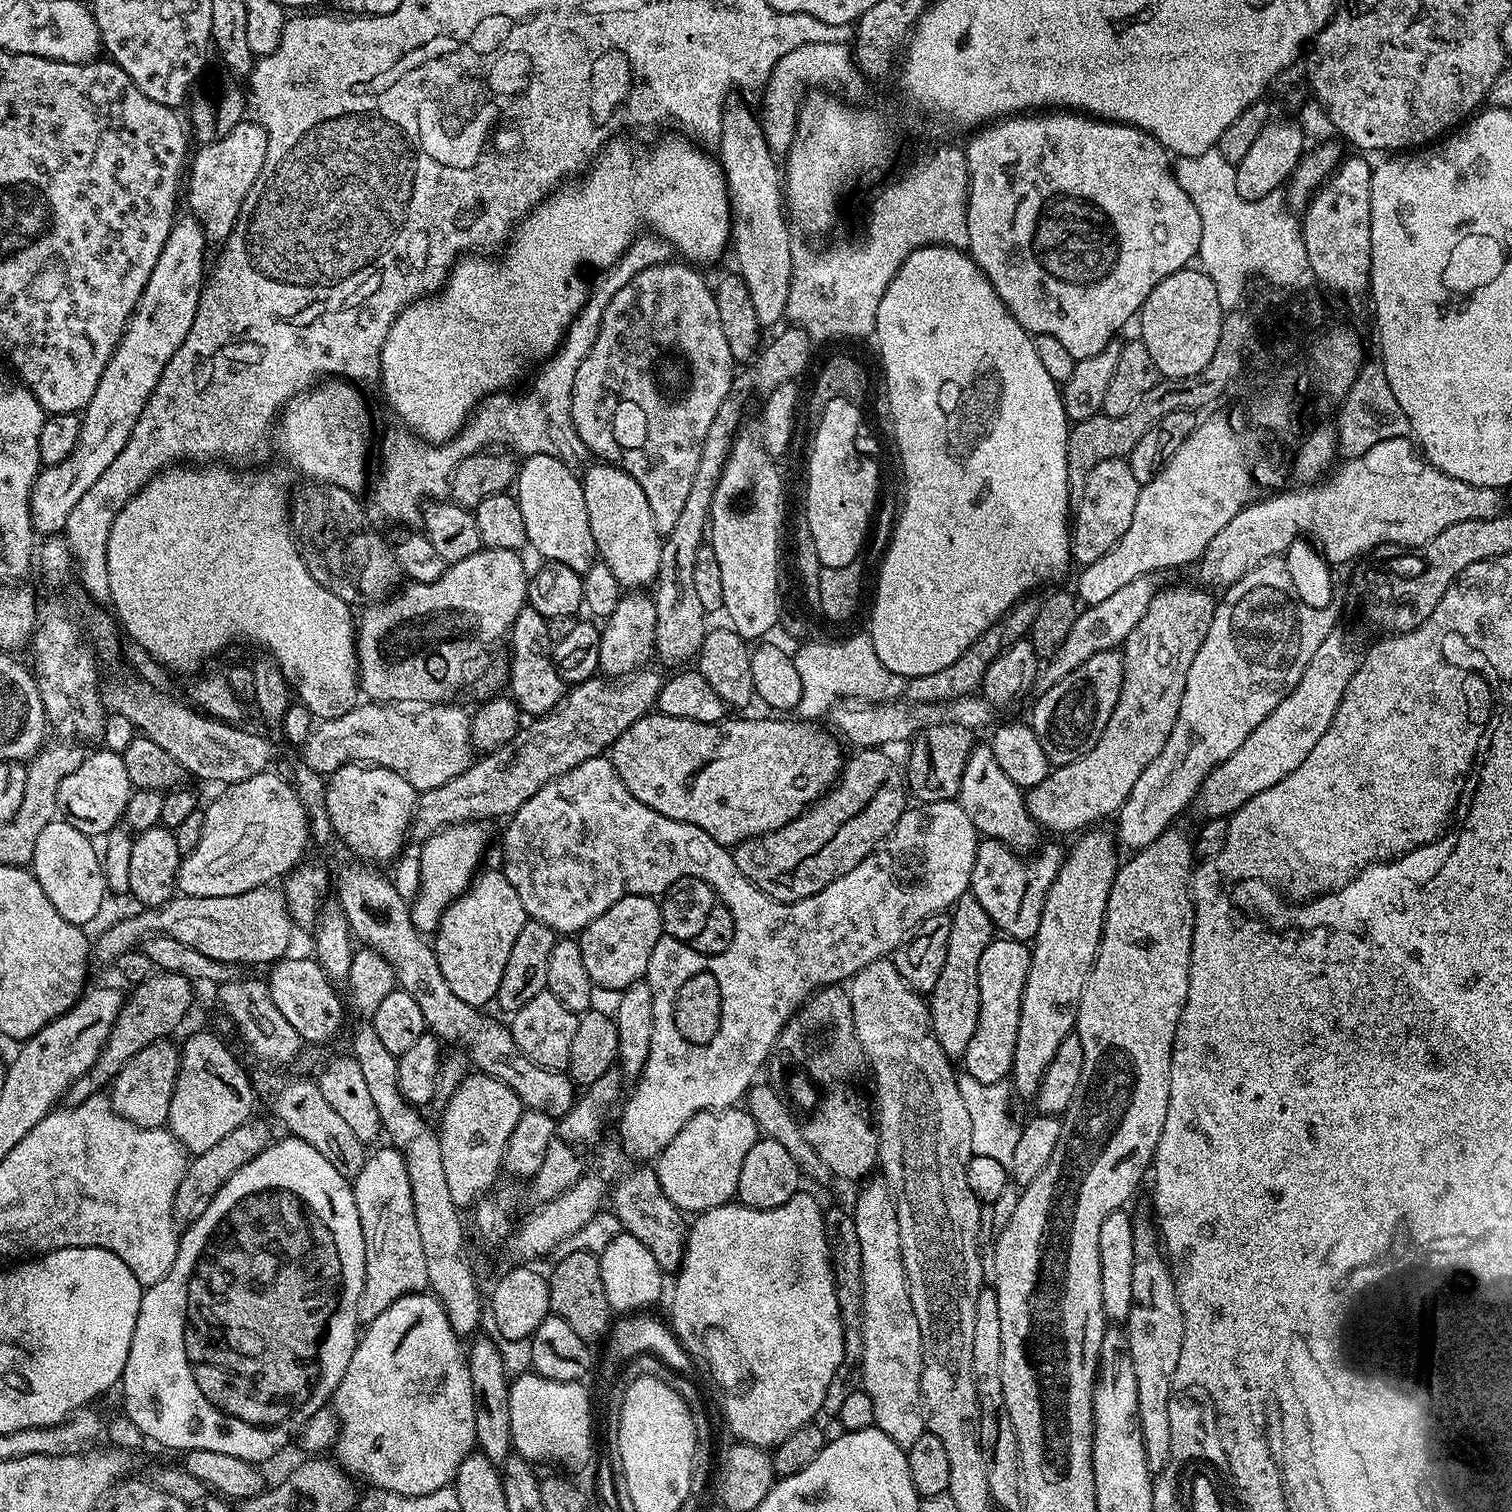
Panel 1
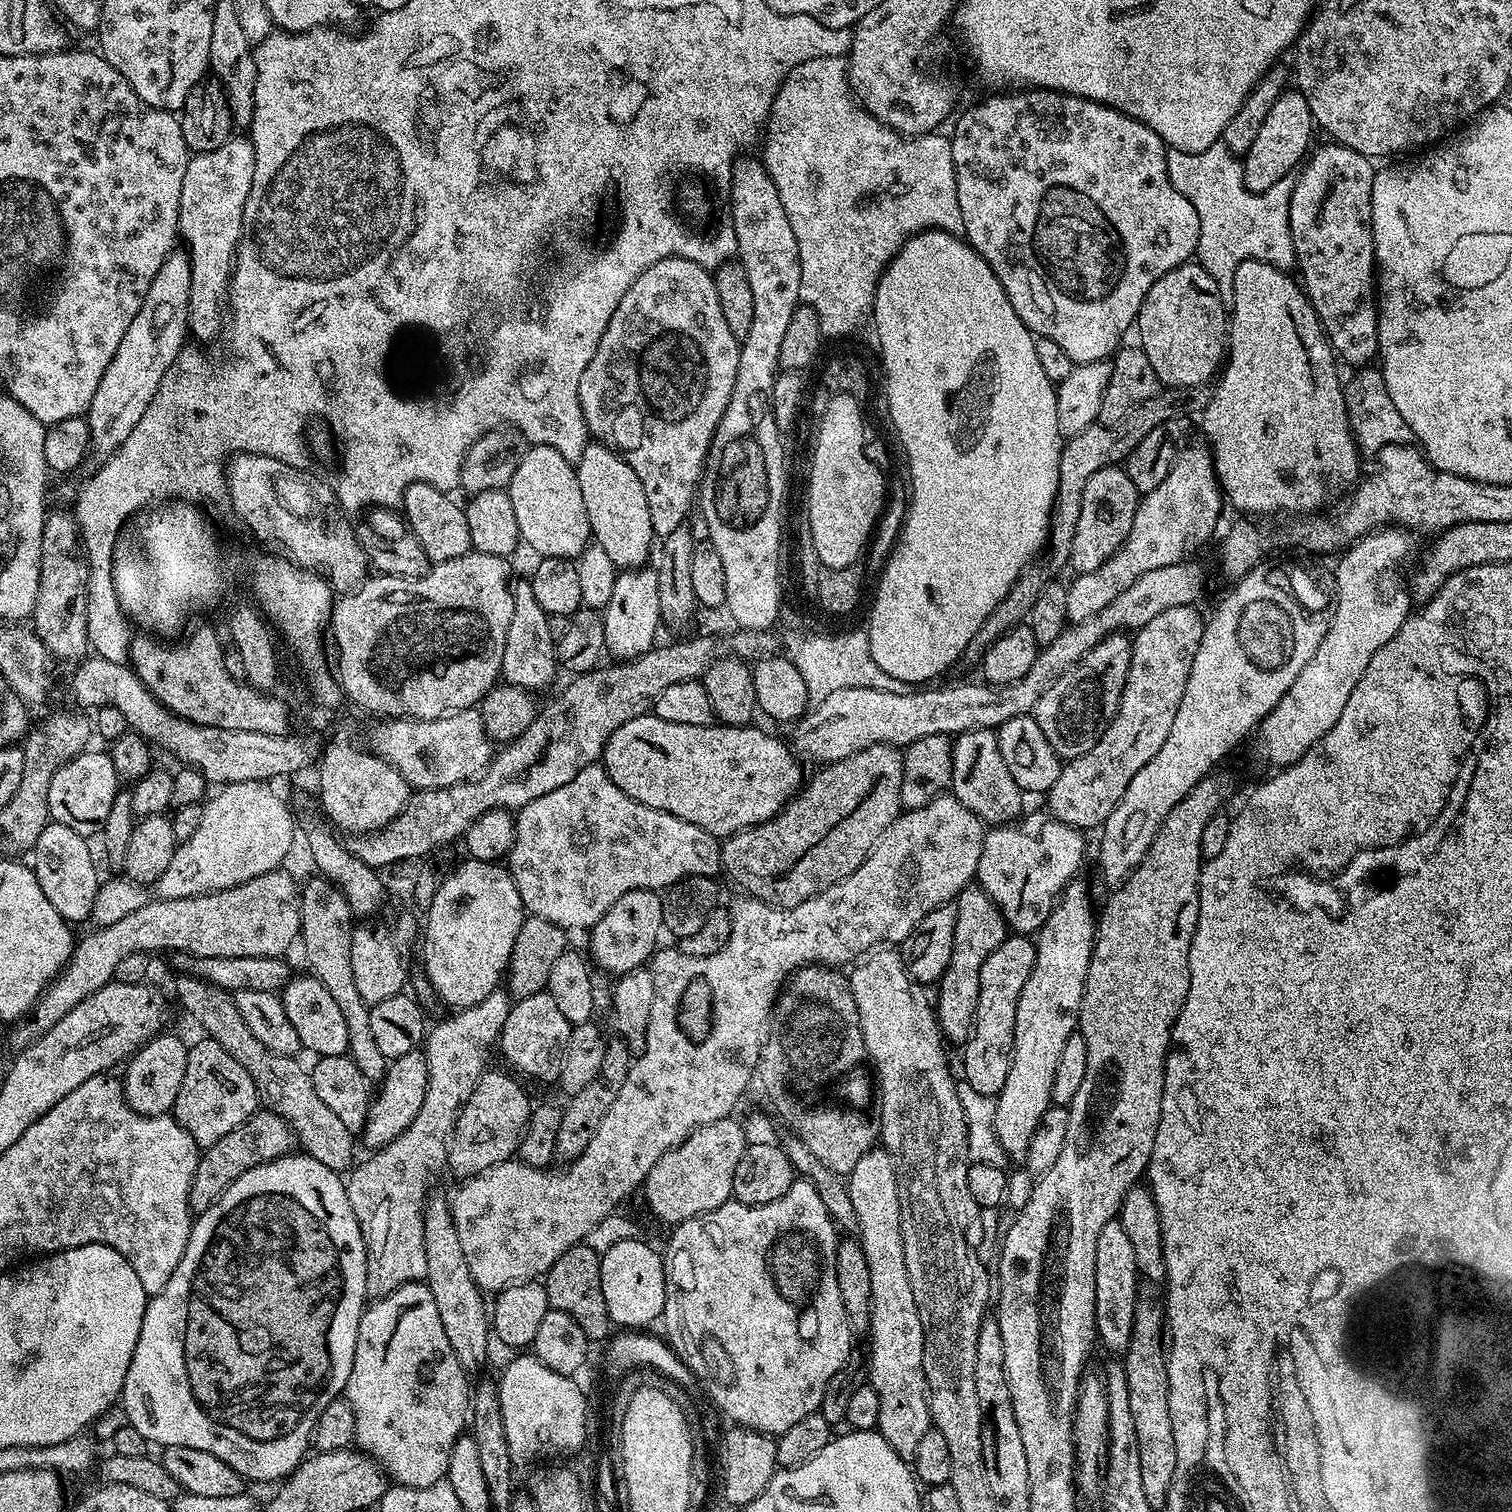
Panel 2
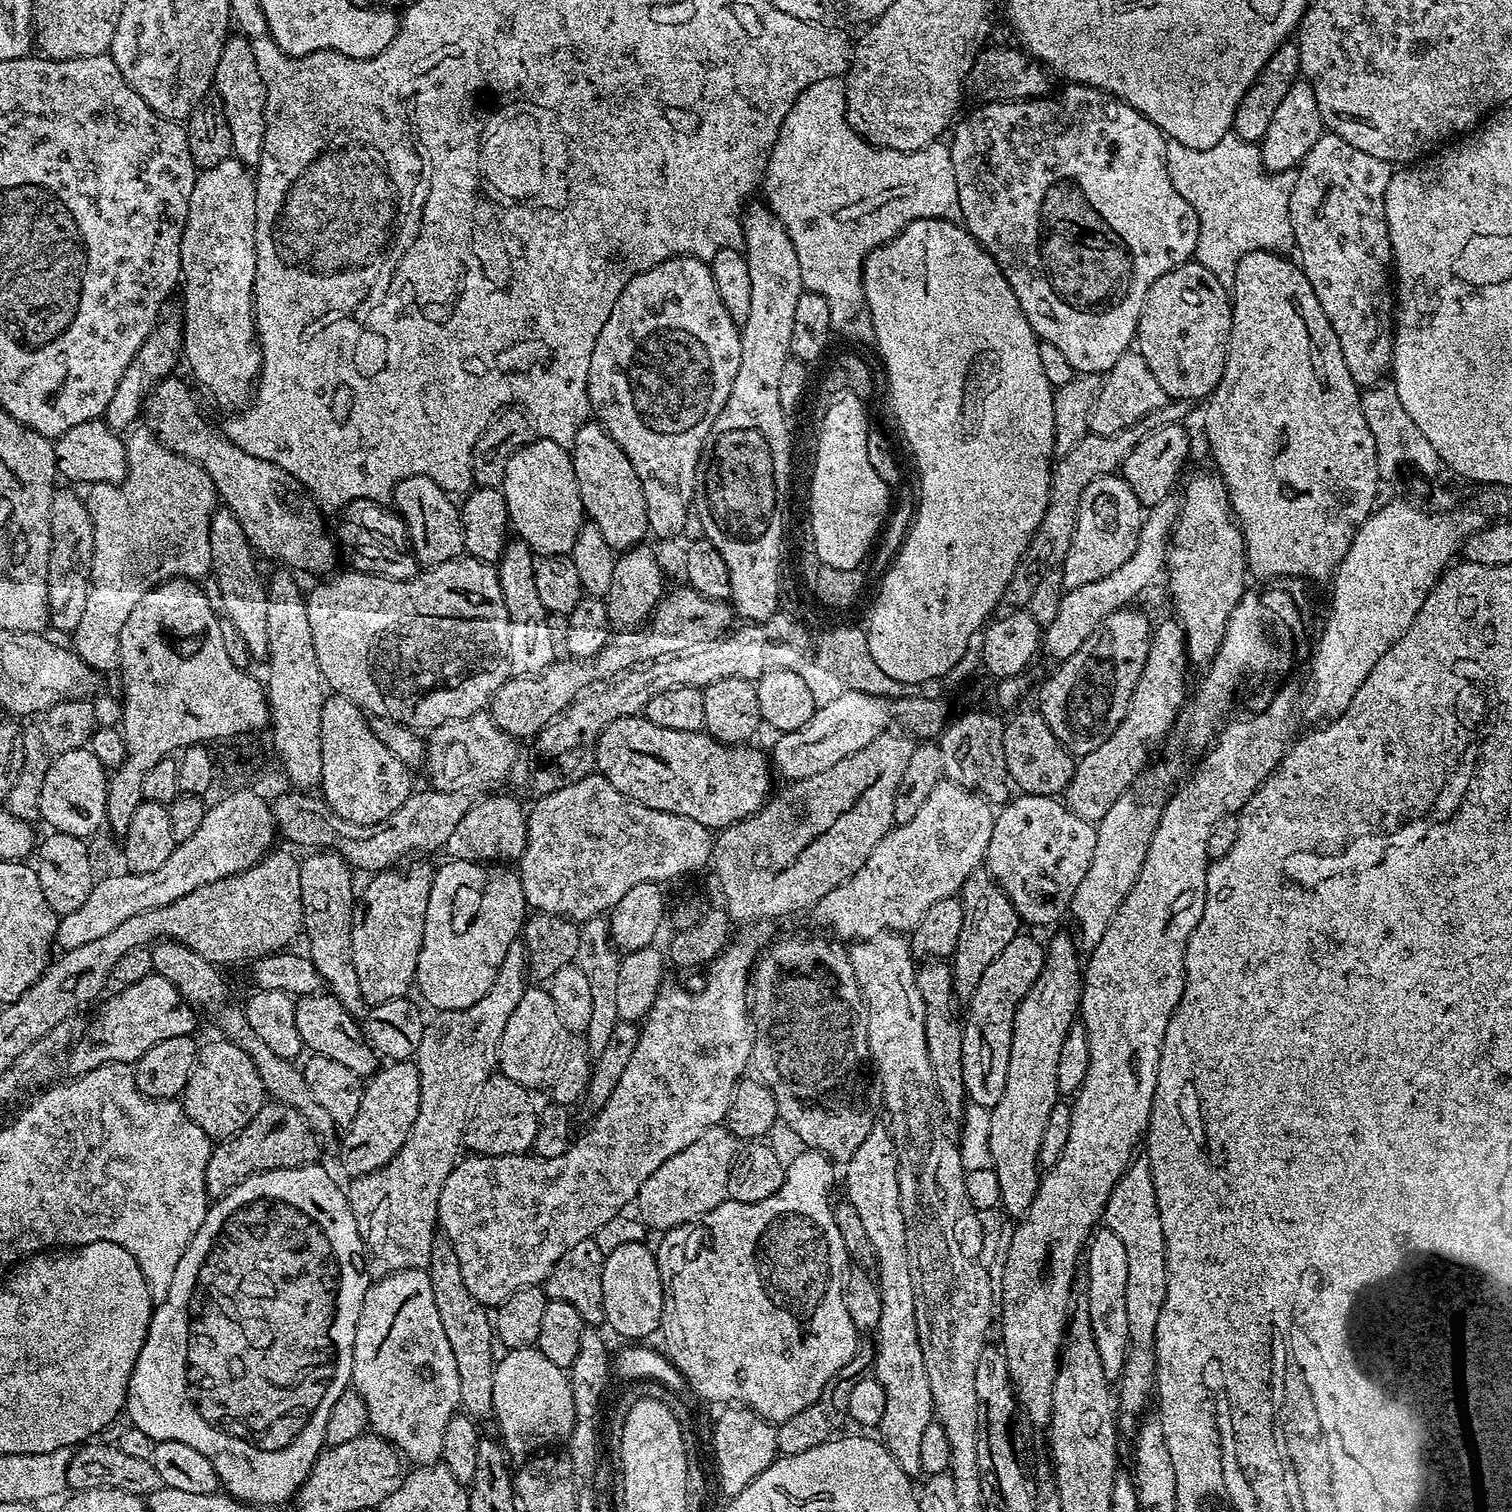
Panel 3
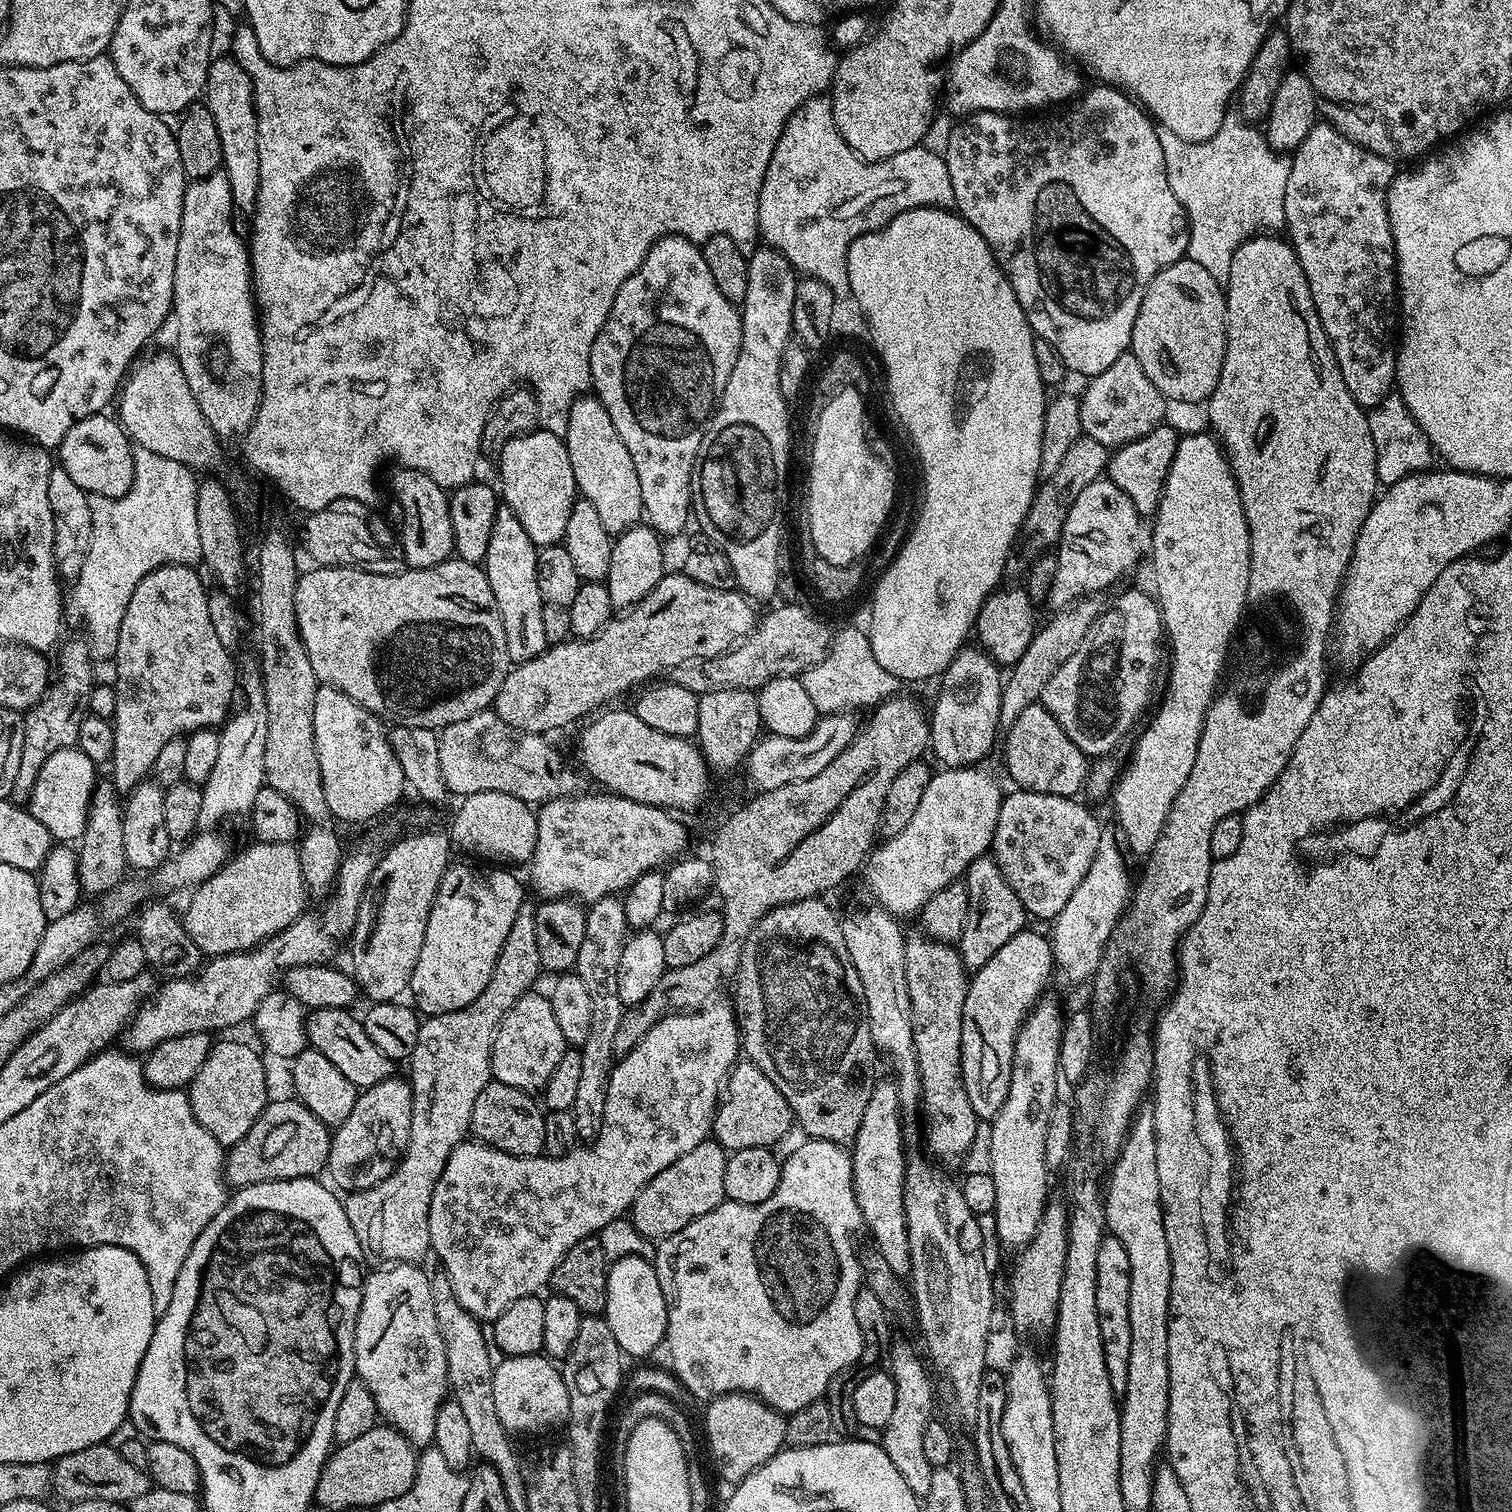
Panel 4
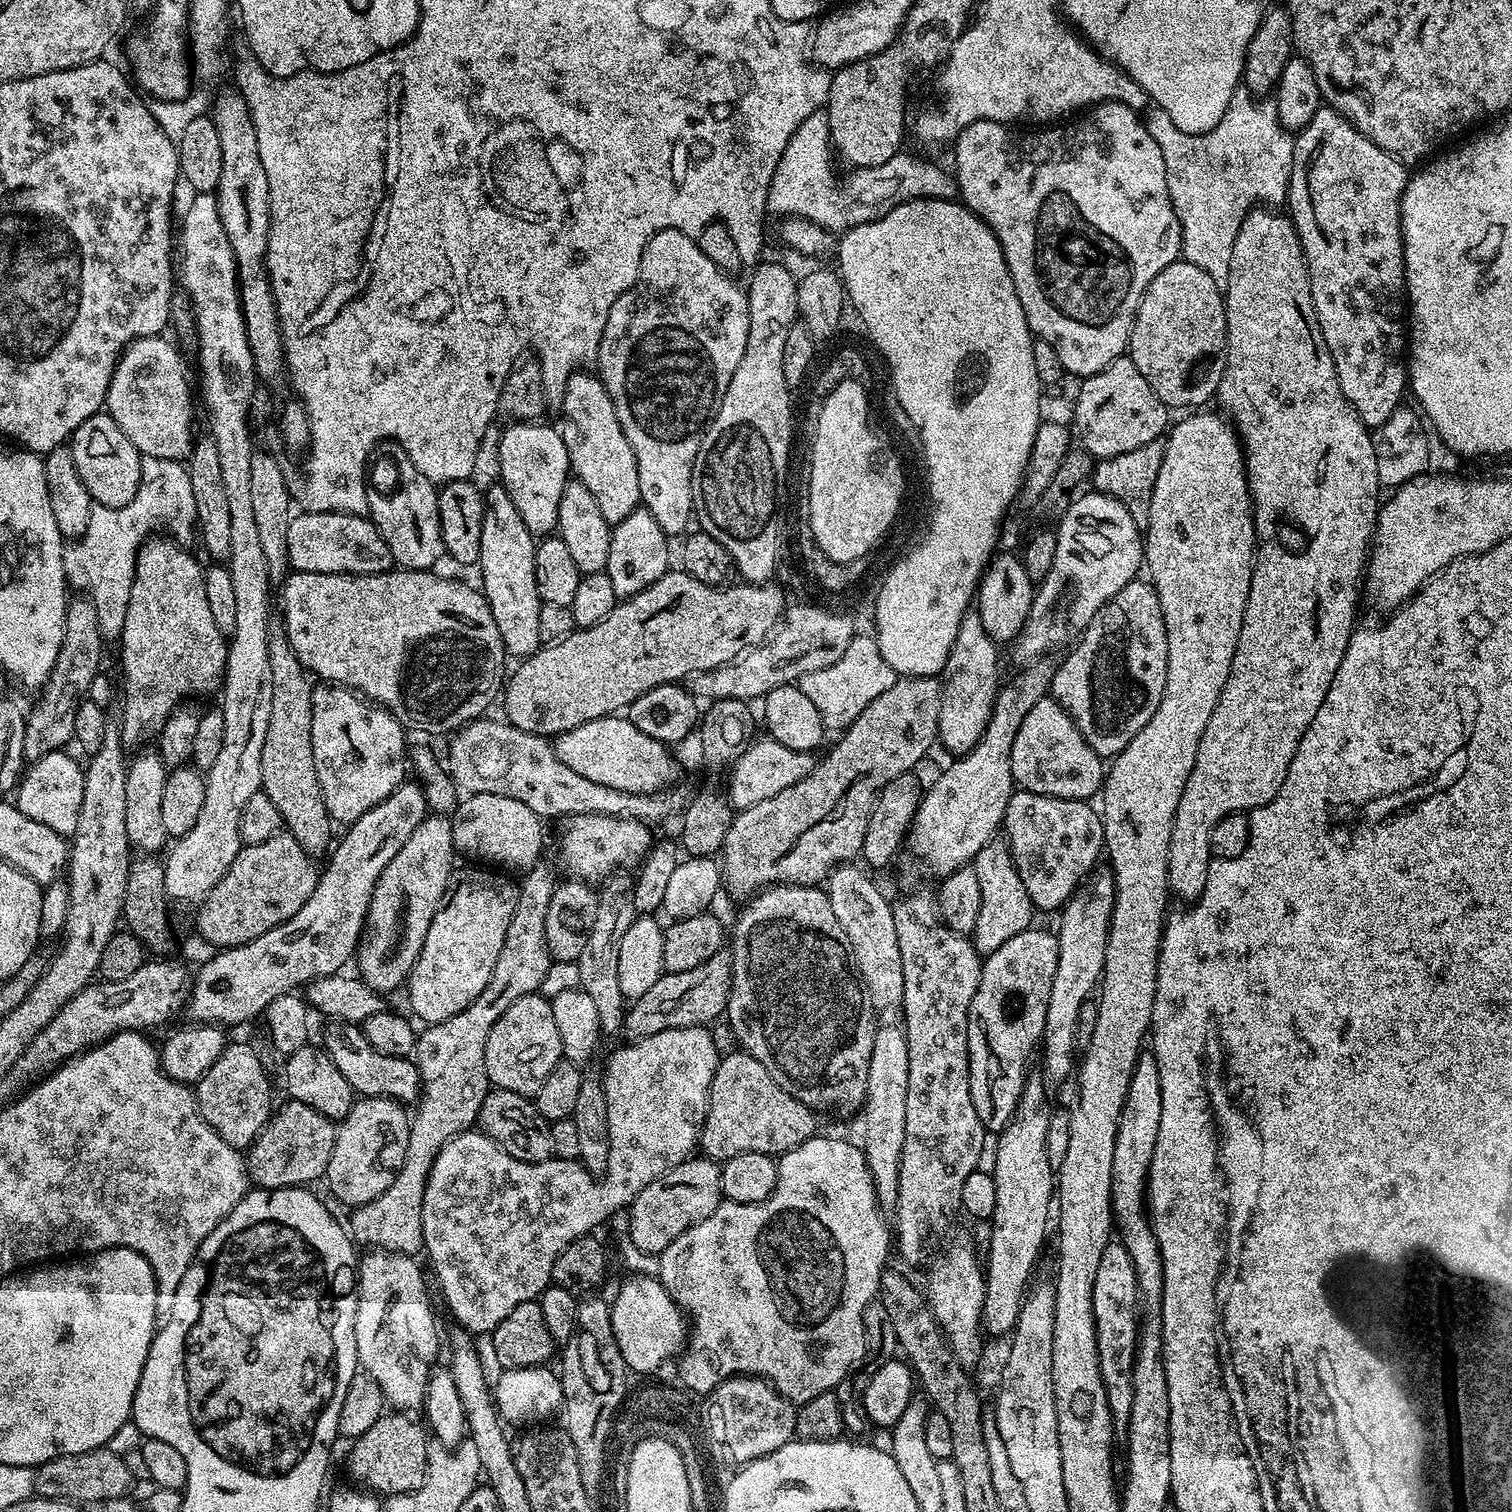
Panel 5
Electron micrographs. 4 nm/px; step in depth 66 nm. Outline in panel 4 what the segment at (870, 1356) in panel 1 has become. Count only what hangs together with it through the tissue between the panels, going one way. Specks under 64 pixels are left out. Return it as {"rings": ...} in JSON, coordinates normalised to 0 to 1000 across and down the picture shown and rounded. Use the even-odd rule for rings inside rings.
{"rings":[[[580,714],[578,721],[575,724],[575,729],[573,729],[573,737],[570,737],[570,745],[567,745],[566,753],[562,757],[563,781],[565,782],[566,794],[571,806],[571,810],[573,815],[577,816],[576,822],[582,827],[583,832],[586,832],[589,840],[591,840],[591,843],[594,845],[598,845],[603,842],[603,835],[602,835],[602,821],[601,821],[601,812],[598,802],[599,761],[598,762],[598,746],[595,744],[596,720],[589,714],[587,714]],[[591,891],[589,894],[589,897],[590,897],[589,908],[591,917],[593,917],[593,927],[589,939],[583,945],[583,950],[585,950],[583,957],[585,961],[589,964],[589,967],[591,967],[594,975],[597,975],[599,983],[602,983],[602,985],[606,991],[612,991],[616,987],[617,970],[612,965],[611,950],[612,943],[618,938],[616,931],[619,929],[619,923],[616,921],[616,913],[614,911],[614,905],[612,900],[610,899],[608,900],[603,892],[592,892]]]}

